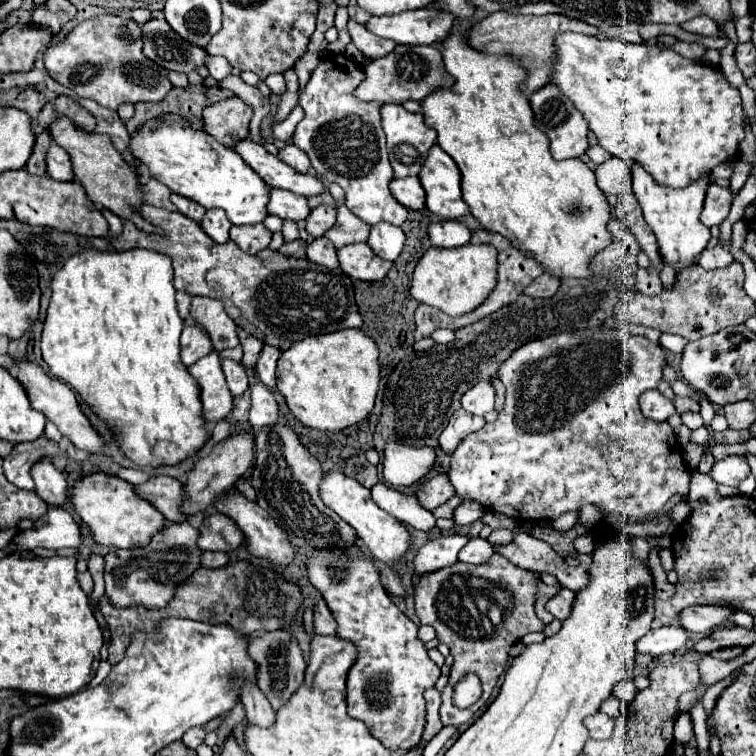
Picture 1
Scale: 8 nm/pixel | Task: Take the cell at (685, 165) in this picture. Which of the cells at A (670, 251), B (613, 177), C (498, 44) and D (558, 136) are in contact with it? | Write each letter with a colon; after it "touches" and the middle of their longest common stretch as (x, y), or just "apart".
A: touches (665, 184)
B: touches (622, 160)
C: touches (556, 49)
D: touches (573, 104)

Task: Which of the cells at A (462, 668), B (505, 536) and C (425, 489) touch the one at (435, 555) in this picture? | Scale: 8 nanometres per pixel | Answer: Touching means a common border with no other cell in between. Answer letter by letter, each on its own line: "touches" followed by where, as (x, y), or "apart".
A: touches (439, 568)
B: apart
C: apart

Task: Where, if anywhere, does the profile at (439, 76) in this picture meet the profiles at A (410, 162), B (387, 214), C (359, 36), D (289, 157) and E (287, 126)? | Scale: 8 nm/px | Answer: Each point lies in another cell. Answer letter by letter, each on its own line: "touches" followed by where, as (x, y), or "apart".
A: touches (392, 103)
B: touches (358, 85)
C: touches (385, 54)
D: apart
E: apart

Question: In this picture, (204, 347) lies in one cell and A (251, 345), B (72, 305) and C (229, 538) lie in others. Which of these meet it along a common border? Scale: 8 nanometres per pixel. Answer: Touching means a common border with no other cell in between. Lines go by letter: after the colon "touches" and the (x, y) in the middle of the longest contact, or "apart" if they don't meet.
A: apart
B: touches (179, 349)
C: apart

